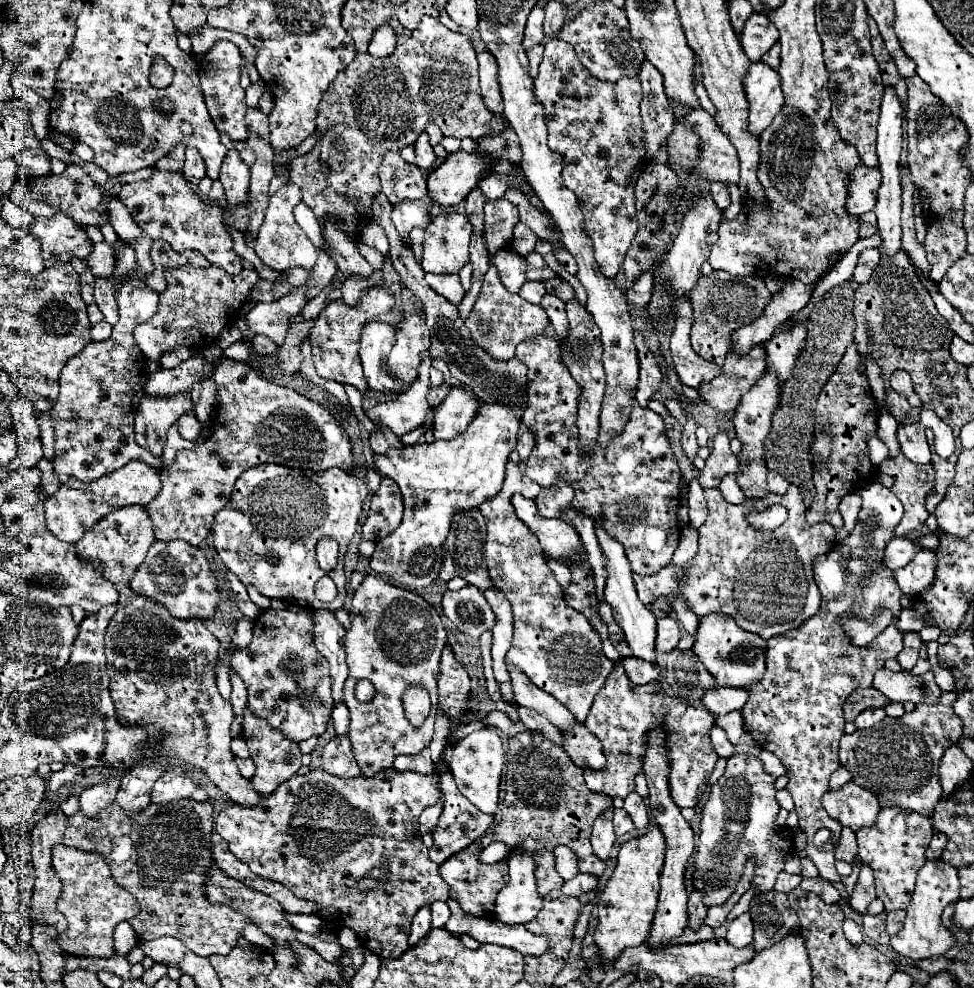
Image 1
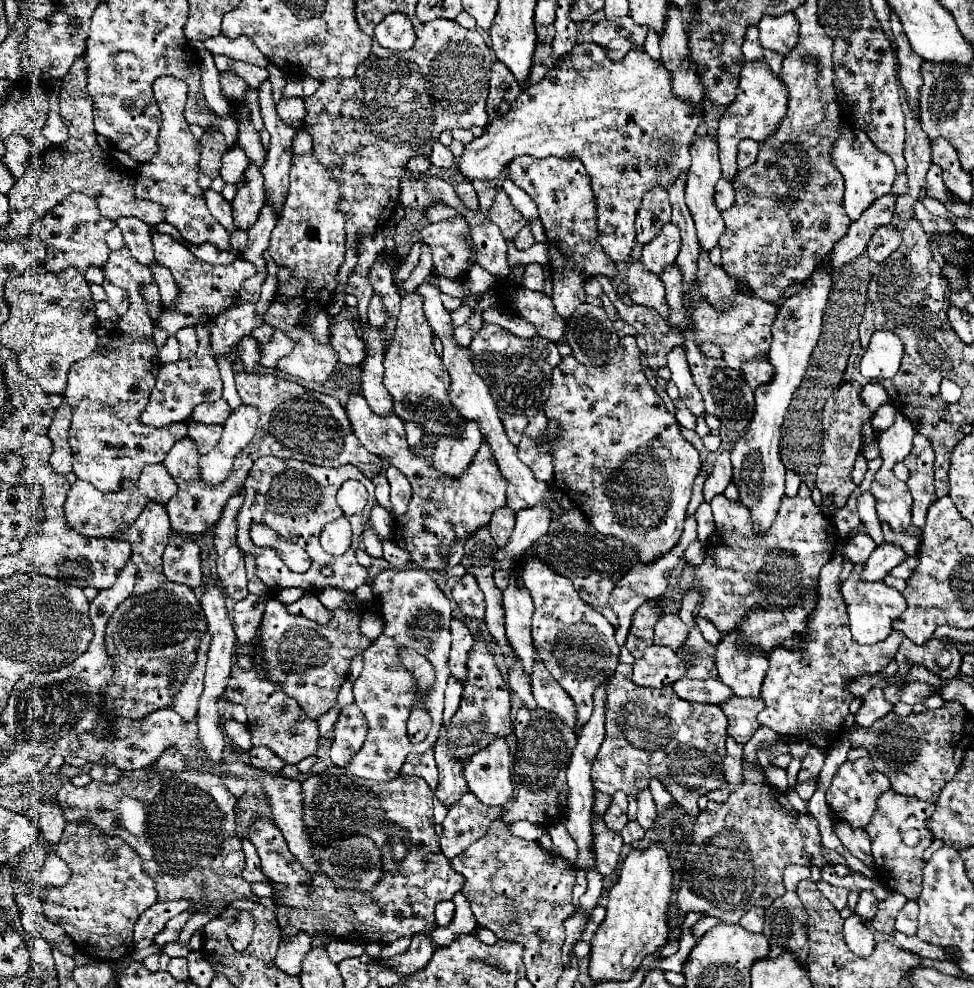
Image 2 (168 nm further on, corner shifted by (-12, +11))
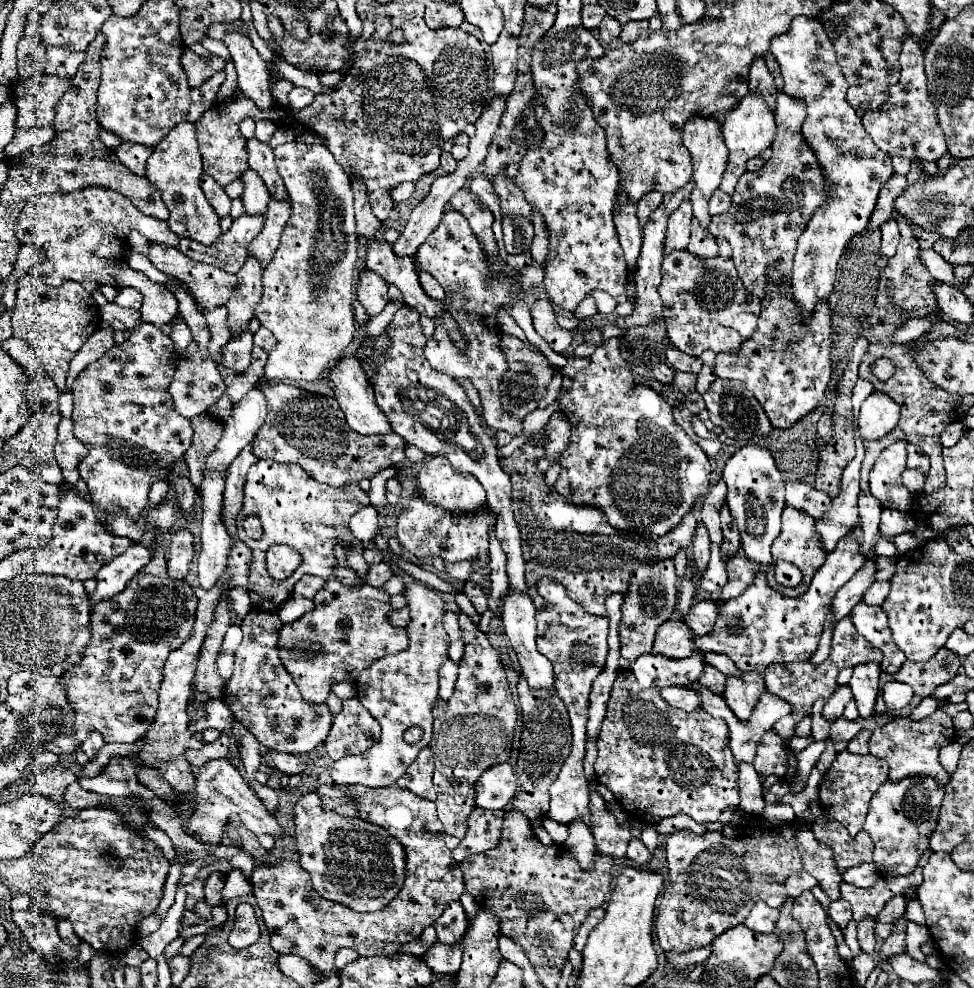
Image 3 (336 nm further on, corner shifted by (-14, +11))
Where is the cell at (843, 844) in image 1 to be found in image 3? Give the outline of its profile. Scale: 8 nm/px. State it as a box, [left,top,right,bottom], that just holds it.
[812,814,872,872]

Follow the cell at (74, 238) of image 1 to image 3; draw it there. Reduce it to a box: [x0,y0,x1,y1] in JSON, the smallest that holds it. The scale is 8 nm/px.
[16,186,178,328]

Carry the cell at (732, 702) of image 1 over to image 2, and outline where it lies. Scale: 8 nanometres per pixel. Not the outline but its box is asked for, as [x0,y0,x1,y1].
[672,678,732,704]

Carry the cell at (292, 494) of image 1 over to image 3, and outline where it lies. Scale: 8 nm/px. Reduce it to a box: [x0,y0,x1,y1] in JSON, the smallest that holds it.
[238,460,370,610]

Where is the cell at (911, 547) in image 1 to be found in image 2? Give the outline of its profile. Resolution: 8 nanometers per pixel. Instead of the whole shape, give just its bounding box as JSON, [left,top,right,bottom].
[862,544,904,582]

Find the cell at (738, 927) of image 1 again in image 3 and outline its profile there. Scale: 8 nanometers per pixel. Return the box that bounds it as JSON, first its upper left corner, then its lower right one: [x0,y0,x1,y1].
[746,902,778,934]

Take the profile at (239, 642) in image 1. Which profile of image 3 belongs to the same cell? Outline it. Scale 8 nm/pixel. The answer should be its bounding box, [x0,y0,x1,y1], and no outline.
[230,588,252,620]

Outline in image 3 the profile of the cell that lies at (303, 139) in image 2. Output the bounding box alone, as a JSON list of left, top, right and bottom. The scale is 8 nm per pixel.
[290,86,314,112]

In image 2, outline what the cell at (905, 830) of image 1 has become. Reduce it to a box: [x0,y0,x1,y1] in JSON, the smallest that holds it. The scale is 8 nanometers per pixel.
[864,788,934,900]

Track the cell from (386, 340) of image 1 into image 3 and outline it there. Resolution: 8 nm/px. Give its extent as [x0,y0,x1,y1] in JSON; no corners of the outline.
[358,270,388,316]

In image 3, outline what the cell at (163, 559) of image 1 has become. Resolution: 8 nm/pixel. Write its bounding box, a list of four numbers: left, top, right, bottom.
[168,528,194,580]

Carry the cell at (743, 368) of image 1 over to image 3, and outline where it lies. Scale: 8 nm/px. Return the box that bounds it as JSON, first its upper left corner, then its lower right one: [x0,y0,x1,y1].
[658,250,762,356]

